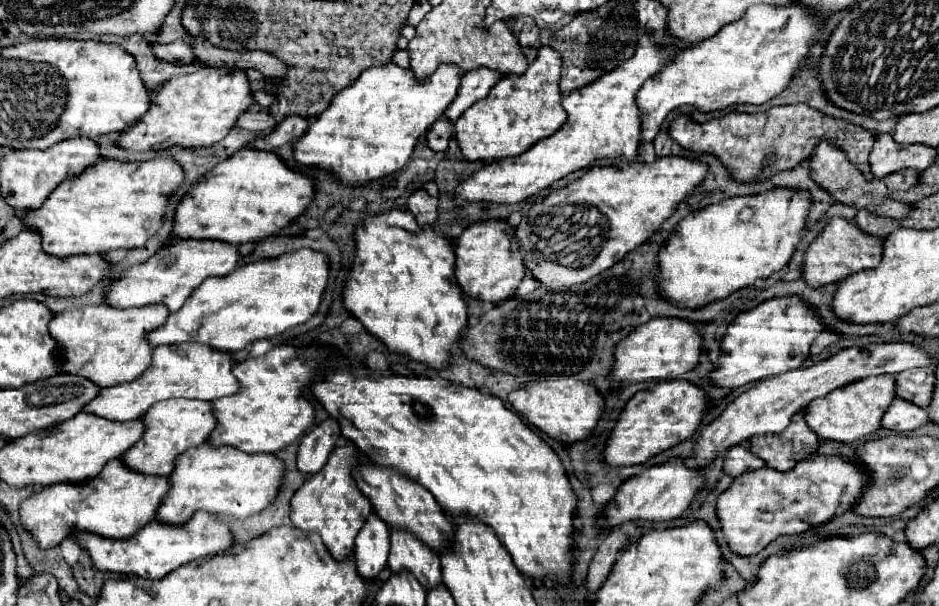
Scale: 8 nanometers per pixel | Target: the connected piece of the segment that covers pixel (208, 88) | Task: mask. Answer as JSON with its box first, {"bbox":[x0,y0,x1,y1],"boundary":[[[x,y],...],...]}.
{"bbox":[116,66,252,152],"boundary":[[[204,66],[200,70],[196,70],[194,74],[188,76],[174,76],[164,80],[150,98],[150,108],[148,114],[144,114],[144,118],[140,118],[140,122],[136,122],[134,126],[128,126],[128,130],[120,132],[120,136],[116,138],[116,146],[122,150],[130,150],[130,152],[146,152],[146,150],[168,150],[172,146],[180,146],[180,148],[202,148],[202,146],[212,146],[216,142],[220,142],[234,126],[240,114],[246,112],[246,108],[252,104],[252,88],[248,84],[248,78],[244,74],[244,70],[228,70],[228,68],[210,68]]]}

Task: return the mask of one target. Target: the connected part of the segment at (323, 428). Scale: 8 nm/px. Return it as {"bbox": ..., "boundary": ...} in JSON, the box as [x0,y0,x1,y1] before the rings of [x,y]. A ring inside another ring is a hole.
{"bbox":[298,418,340,474],"boundary":[[[326,418],[318,426],[314,426],[300,442],[298,448],[298,470],[302,474],[316,474],[328,460],[340,438],[340,426],[334,418]]]}

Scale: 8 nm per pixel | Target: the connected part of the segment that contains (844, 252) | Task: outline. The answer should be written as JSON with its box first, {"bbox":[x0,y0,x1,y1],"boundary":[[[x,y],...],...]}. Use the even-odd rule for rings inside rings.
{"bbox":[802,218,882,288],"boundary":[[[830,218],[824,230],[816,236],[816,240],[808,246],[804,254],[802,278],[804,282],[808,282],[808,286],[818,288],[818,286],[834,284],[854,272],[874,268],[878,266],[880,260],[882,260],[882,238],[862,234],[858,226],[846,222],[844,218]]]}

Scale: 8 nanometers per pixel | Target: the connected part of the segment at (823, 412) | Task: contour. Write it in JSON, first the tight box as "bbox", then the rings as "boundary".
{"bbox":[804,374,896,442],"boundary":[[[884,374],[884,376],[862,378],[860,382],[852,382],[850,386],[832,390],[832,394],[818,398],[818,402],[810,402],[804,408],[804,420],[810,426],[810,430],[814,430],[822,440],[854,442],[880,428],[880,420],[882,420],[886,408],[896,398],[894,390],[896,390],[894,376]]]}

